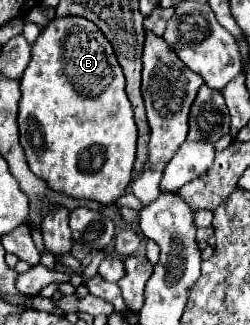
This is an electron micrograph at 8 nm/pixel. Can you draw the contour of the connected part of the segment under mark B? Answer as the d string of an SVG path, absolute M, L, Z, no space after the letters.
M63 16L53 18L33 44L29 66L21 78L19 100L19 134L29 168L43 178L51 190L77 200L95 200L113 204L125 194L137 150L137 126L133 108L125 94L125 74L117 62L115 50L105 34L87 18Z

